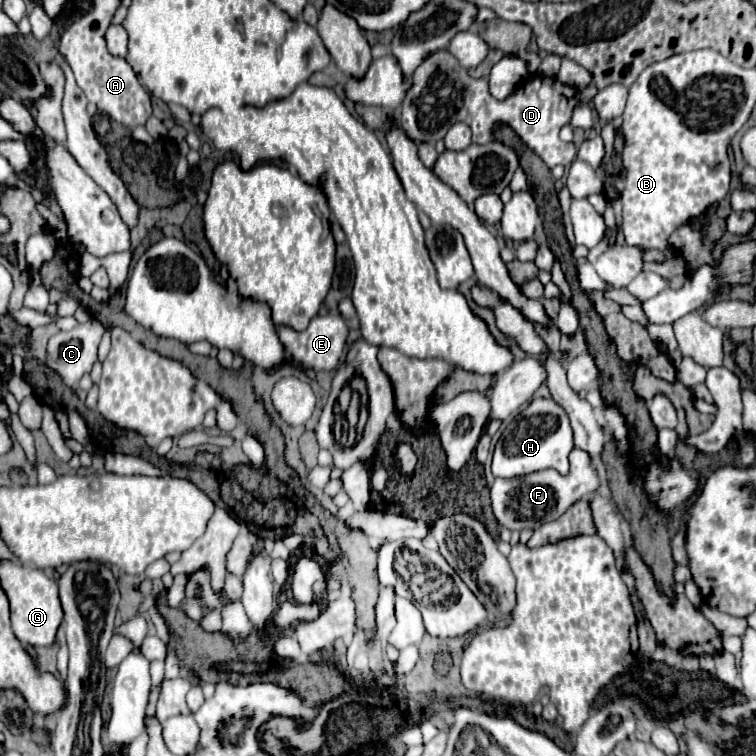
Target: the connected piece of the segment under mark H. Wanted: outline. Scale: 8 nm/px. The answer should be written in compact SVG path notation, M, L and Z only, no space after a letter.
M534 398L502 432L494 448L492 474L498 478L516 478L544 468L568 472L568 454L574 448L572 428L564 408L552 398Z

